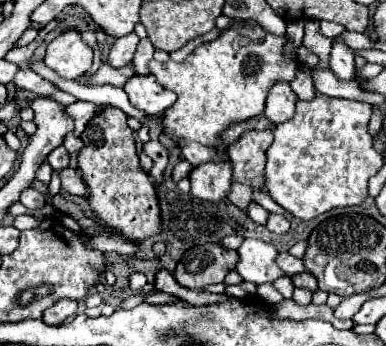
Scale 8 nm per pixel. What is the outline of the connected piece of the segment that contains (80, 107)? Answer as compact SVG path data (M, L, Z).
M76 101L76 103L68 105L68 107L66 107L66 111L68 111L68 115L70 115L70 117L74 117L74 123L76 123L74 133L76 133L76 135L82 135L82 131L84 131L84 129L86 129L86 125L90 123L90 119L96 115L96 111L102 111L102 107L100 107L100 105L96 105L96 103Z

